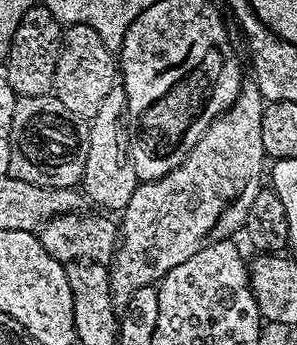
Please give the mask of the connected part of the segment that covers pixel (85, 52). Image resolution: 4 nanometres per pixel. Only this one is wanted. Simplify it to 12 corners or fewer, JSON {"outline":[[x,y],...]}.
{"outline":[[89,25],[60,38],[54,95],[91,119],[118,61]]}

